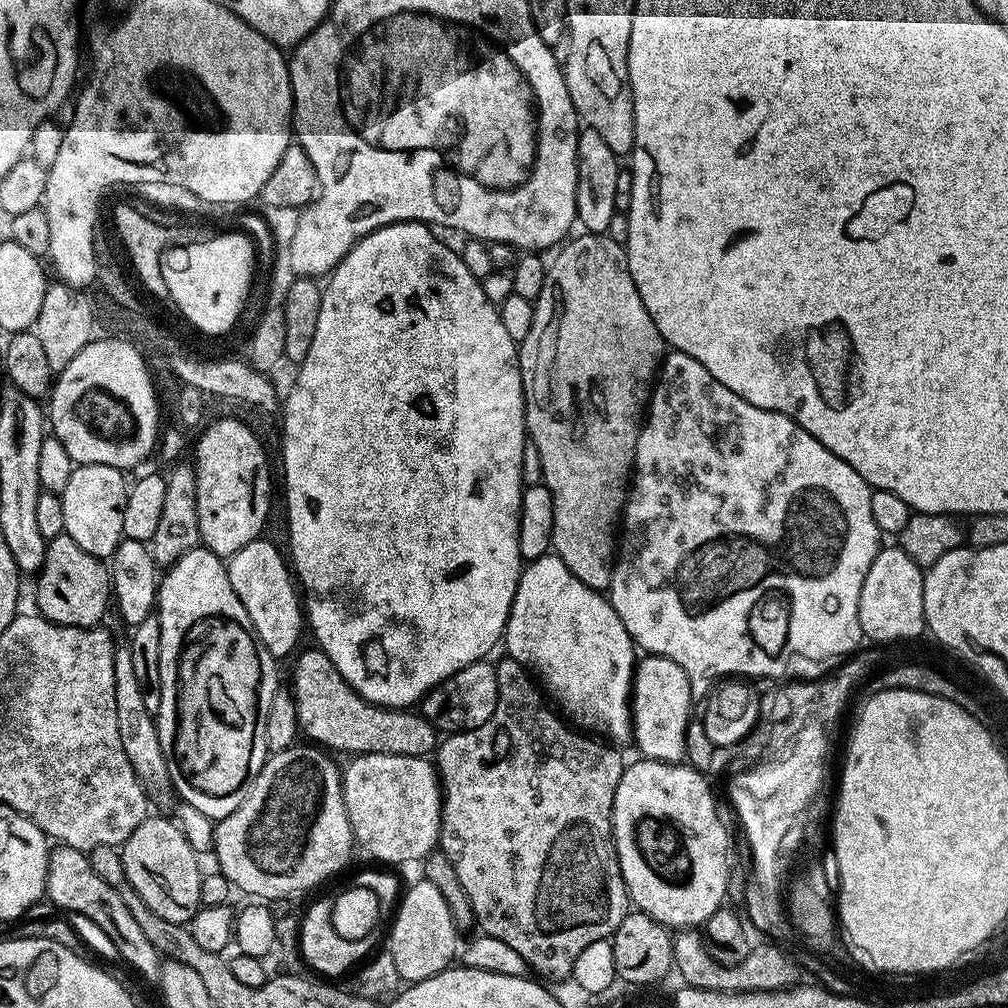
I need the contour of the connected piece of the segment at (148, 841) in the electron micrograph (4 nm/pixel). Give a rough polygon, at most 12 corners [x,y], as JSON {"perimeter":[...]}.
{"perimeter":[[149,815],[120,848],[138,898],[171,924],[202,907],[201,857]]}

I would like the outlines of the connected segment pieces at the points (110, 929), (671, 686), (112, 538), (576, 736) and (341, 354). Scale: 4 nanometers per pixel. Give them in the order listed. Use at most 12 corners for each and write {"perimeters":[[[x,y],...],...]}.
{"perimeters":[[[65,844],[48,853],[47,899],[85,916],[136,972],[160,979],[162,957]],[[648,654],[632,681],[641,757],[685,759],[692,703],[678,662]],[[77,464],[59,493],[64,535],[111,558],[124,539],[129,481]],[[510,655],[445,735],[438,848],[545,981],[630,911],[626,760]],[[387,224],[282,400],[318,648],[411,709],[501,643],[524,383]]]}

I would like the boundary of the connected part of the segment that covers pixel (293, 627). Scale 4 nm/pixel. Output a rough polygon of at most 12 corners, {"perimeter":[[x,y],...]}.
{"perimeter":[[267,538],[227,557],[230,586],[274,657],[297,651],[302,600]]}

